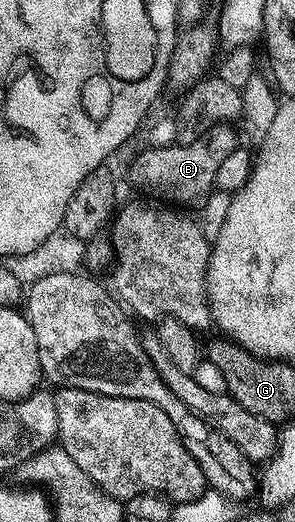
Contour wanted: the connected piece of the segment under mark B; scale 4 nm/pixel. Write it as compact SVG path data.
M229 123L212 125L203 136L184 143L157 145L145 149L129 165L129 181L146 198L185 211L200 210L215 192L215 174L219 166L239 148L237 133Z

